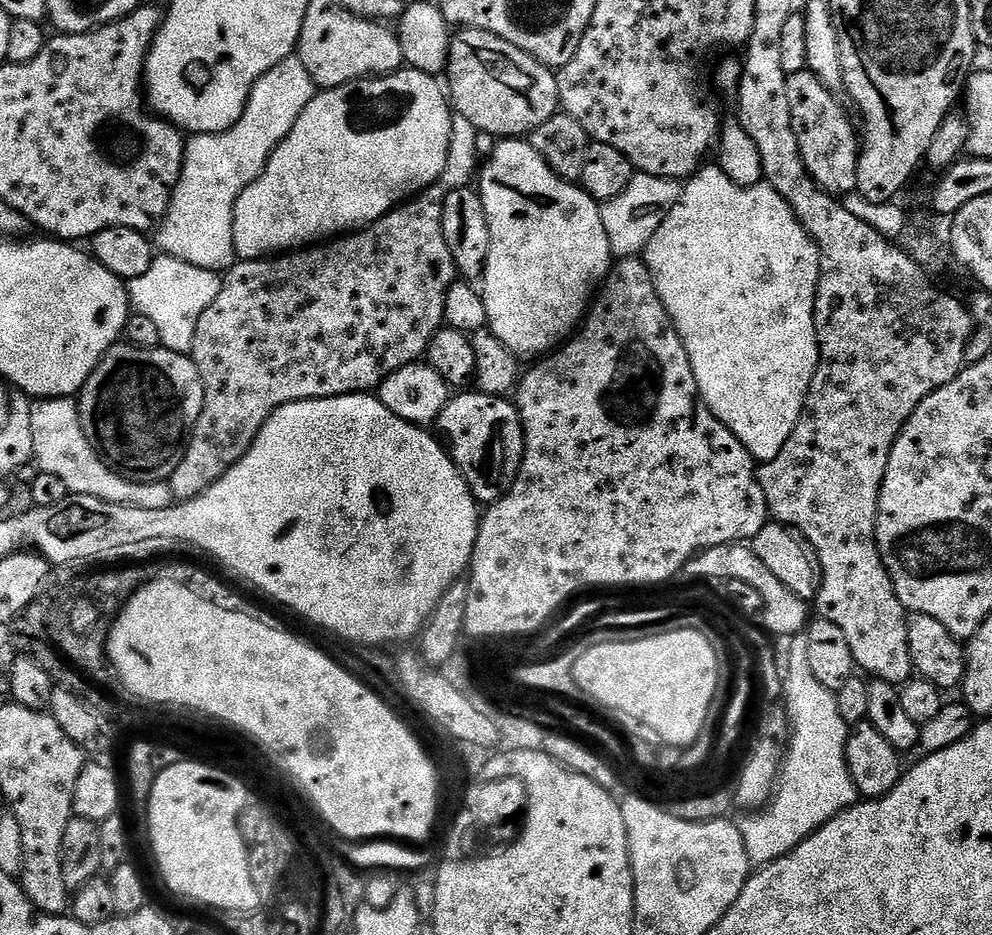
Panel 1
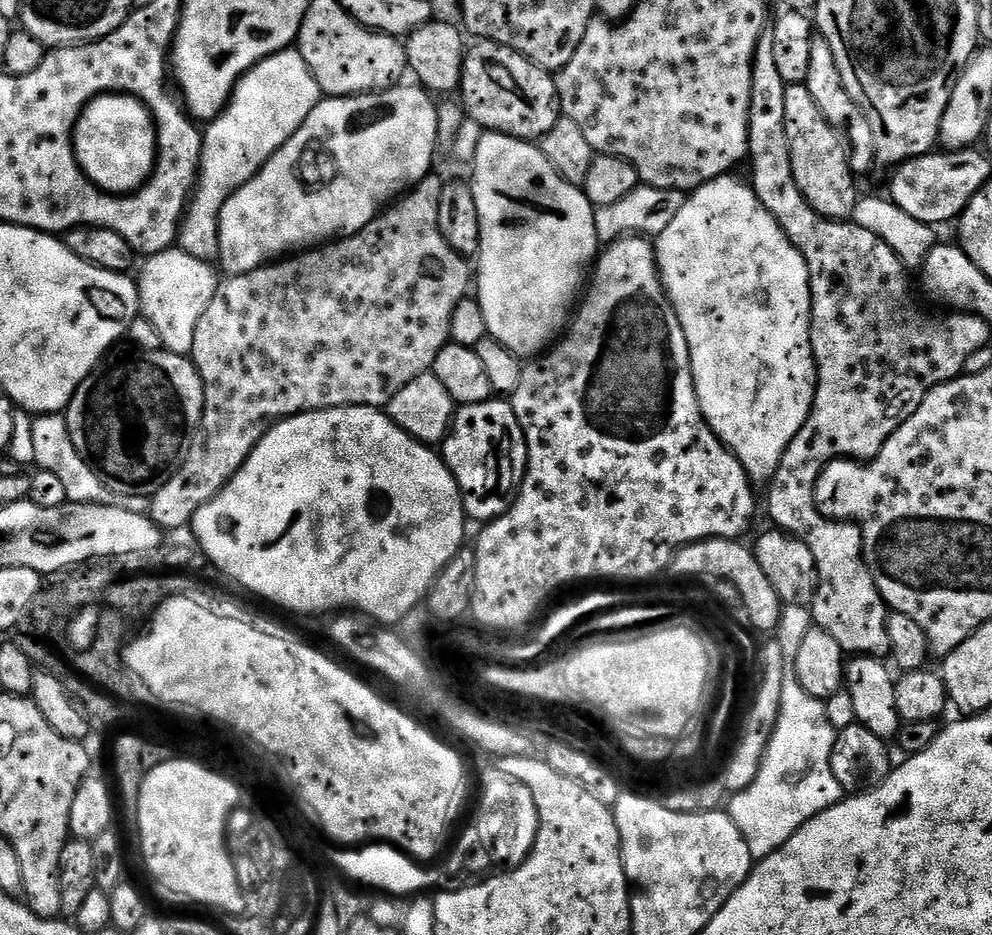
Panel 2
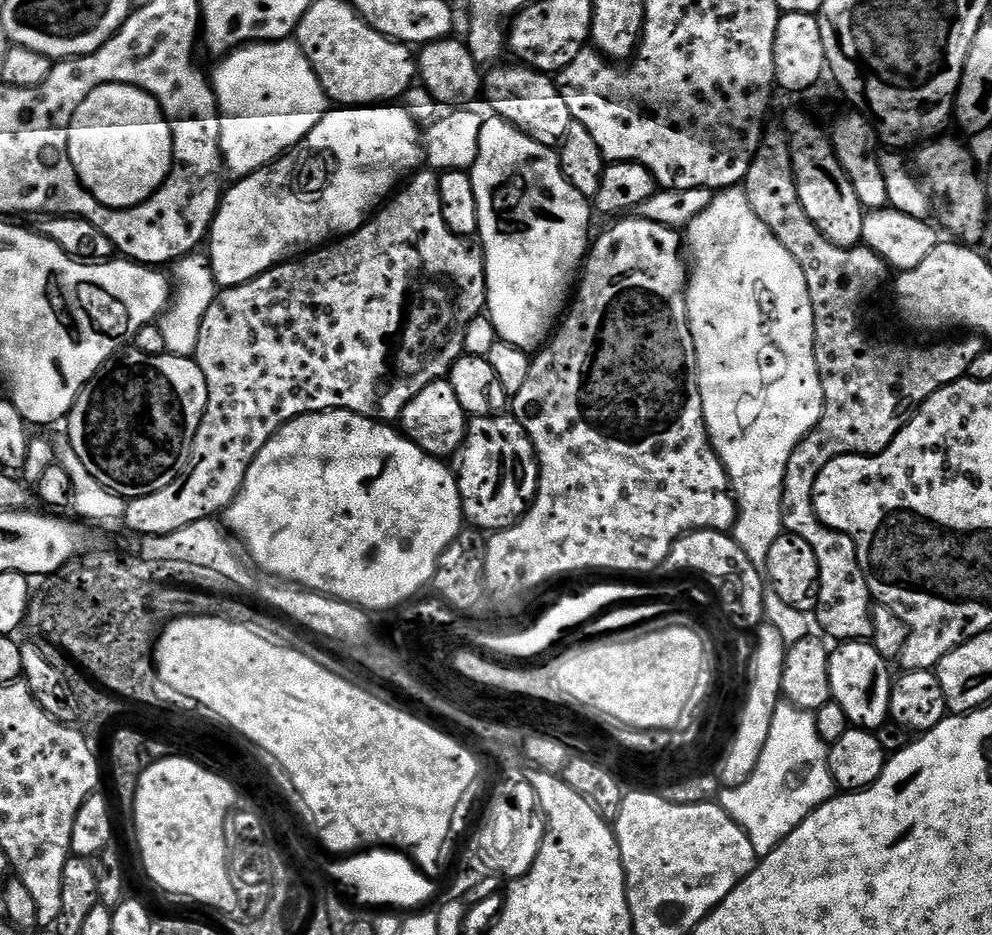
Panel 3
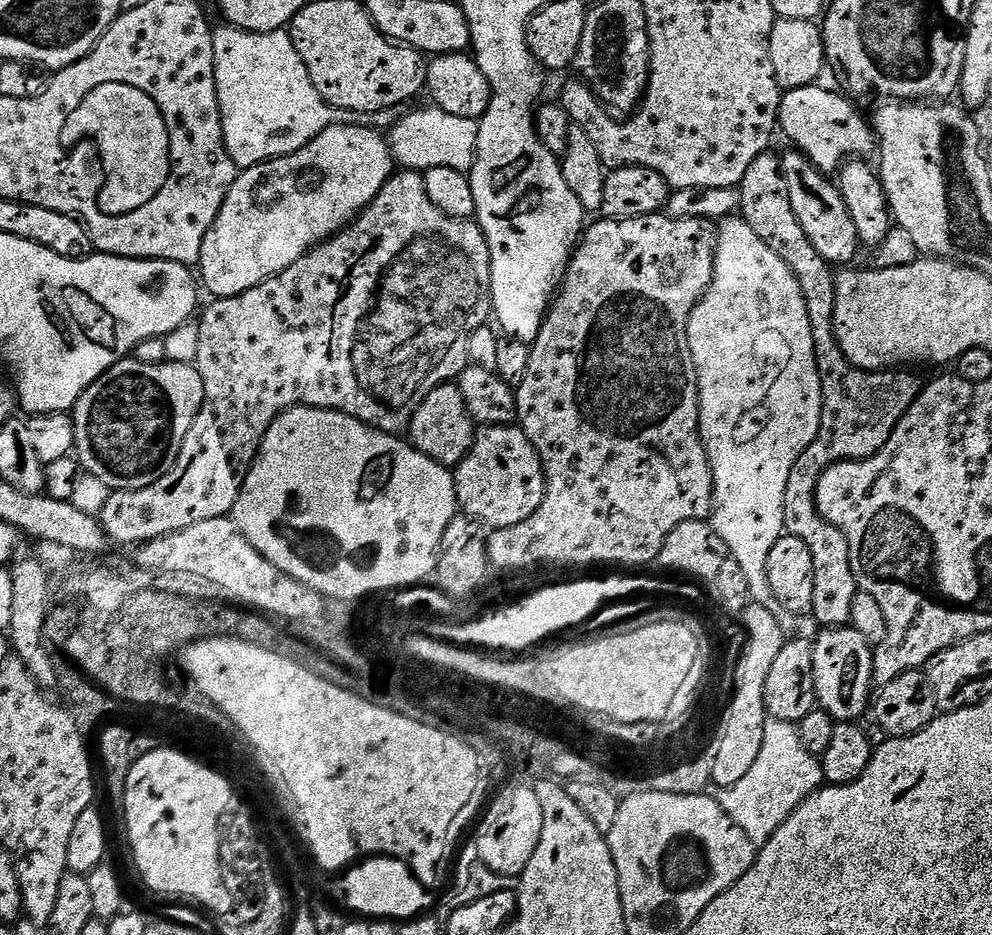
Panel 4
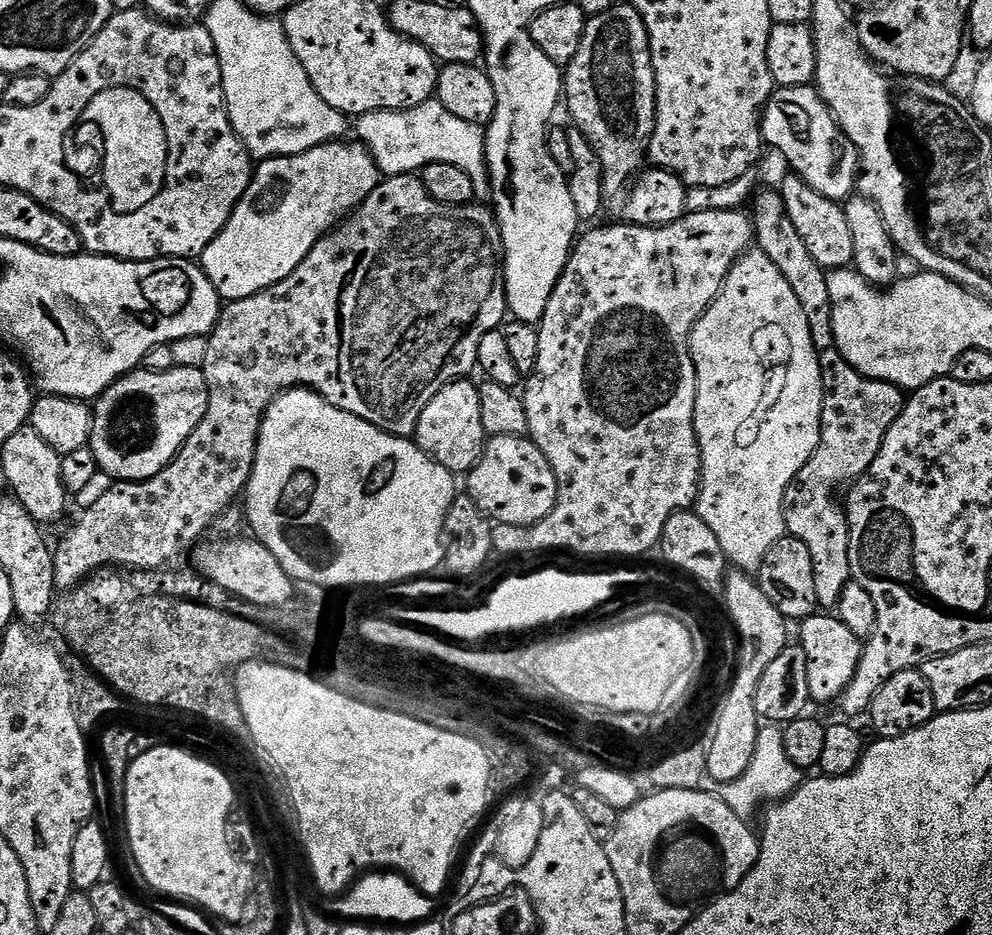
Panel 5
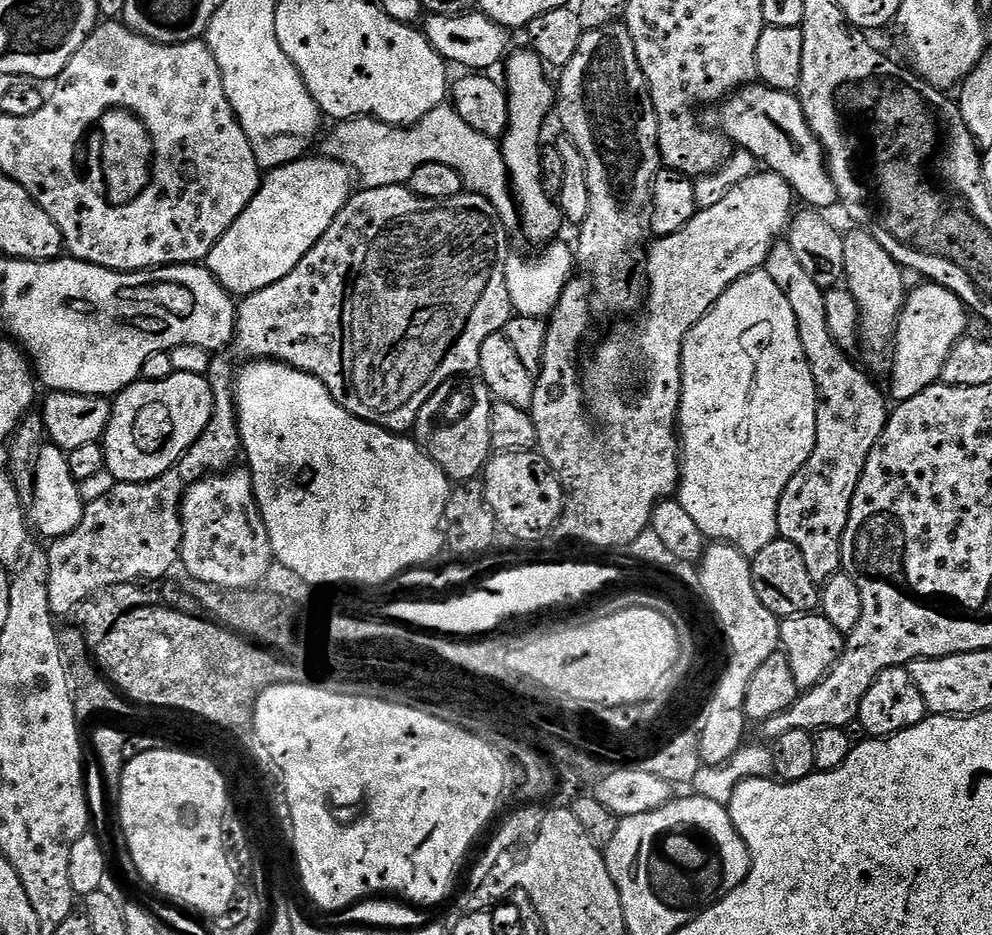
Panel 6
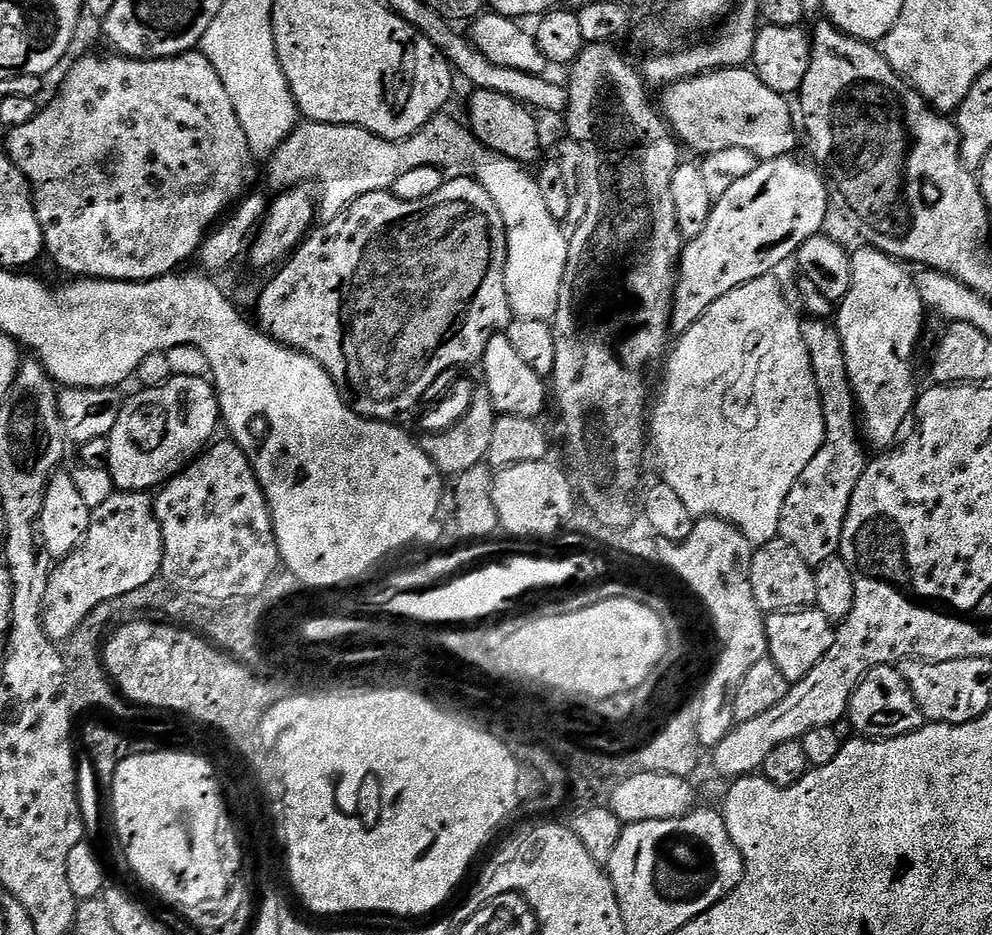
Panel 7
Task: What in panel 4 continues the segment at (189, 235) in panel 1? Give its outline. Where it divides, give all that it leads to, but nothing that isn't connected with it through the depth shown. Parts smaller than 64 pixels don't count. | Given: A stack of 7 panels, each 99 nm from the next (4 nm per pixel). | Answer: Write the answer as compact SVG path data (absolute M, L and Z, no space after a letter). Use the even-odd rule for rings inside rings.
M223 27L212 30L214 74L224 145L237 169L294 154L332 124L352 124L352 112L333 108L310 82L310 70L294 46L291 31L247 32Z

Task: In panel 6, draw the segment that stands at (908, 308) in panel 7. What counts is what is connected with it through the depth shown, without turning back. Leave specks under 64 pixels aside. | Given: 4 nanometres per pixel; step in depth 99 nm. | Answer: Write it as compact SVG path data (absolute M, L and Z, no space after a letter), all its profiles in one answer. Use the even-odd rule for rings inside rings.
M856 226L853 232L843 233L844 280L848 293L860 308L860 327L858 329L862 348L872 356L880 356L891 349L896 338L896 323L900 311L904 309L906 291L902 284L902 268L893 256L886 254L878 242L863 227Z

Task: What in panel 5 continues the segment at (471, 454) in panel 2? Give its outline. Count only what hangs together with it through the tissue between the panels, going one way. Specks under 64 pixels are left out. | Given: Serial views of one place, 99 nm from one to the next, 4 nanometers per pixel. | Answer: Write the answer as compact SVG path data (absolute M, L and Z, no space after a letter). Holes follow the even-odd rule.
M493 436L484 445L484 453L478 462L467 473L468 488L466 494L484 512L489 520L496 524L509 524L519 528L528 528L538 523L556 505L558 482L546 454L538 450L538 446L528 436Z

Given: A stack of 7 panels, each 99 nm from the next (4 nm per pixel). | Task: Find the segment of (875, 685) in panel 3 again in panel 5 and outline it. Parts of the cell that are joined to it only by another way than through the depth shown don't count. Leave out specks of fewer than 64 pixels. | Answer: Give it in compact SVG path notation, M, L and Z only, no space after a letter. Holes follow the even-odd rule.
M832 614L807 616L799 621L798 647L806 654L806 675L810 685L810 701L813 705L839 701L841 694L850 686L858 670L862 642L843 622Z

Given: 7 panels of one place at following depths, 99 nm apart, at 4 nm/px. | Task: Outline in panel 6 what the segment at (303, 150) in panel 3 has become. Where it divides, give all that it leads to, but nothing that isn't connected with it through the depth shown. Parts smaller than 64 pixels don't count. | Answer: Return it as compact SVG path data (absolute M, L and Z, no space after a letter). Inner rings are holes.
M305 155L299 160L283 164L271 169L261 179L260 188L250 198L250 206L238 214L234 226L222 234L222 238L210 250L206 267L213 278L229 292L233 297L243 298L254 294L258 290L266 290L266 286L274 286L274 282L282 282L310 254L310 250L330 230L334 218L346 206L346 202L352 197L354 191L354 173L347 168L341 160L333 160L327 155Z

